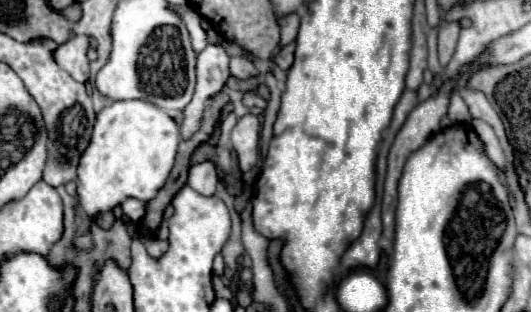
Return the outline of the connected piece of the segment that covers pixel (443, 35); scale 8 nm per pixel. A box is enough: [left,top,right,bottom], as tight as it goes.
[438,22,460,66]

